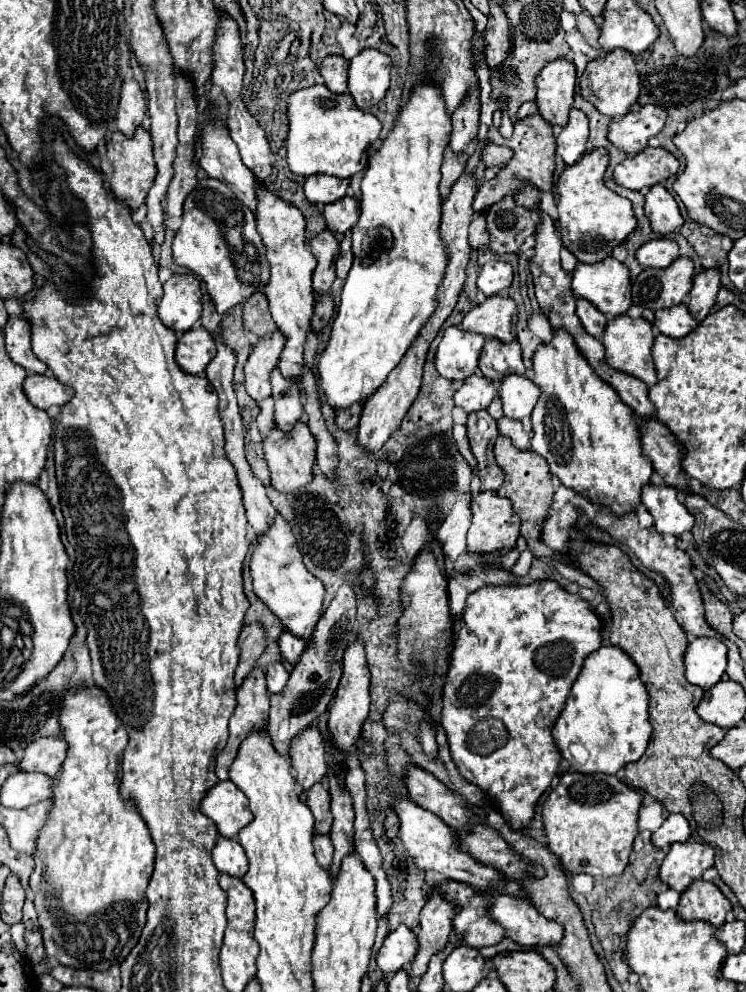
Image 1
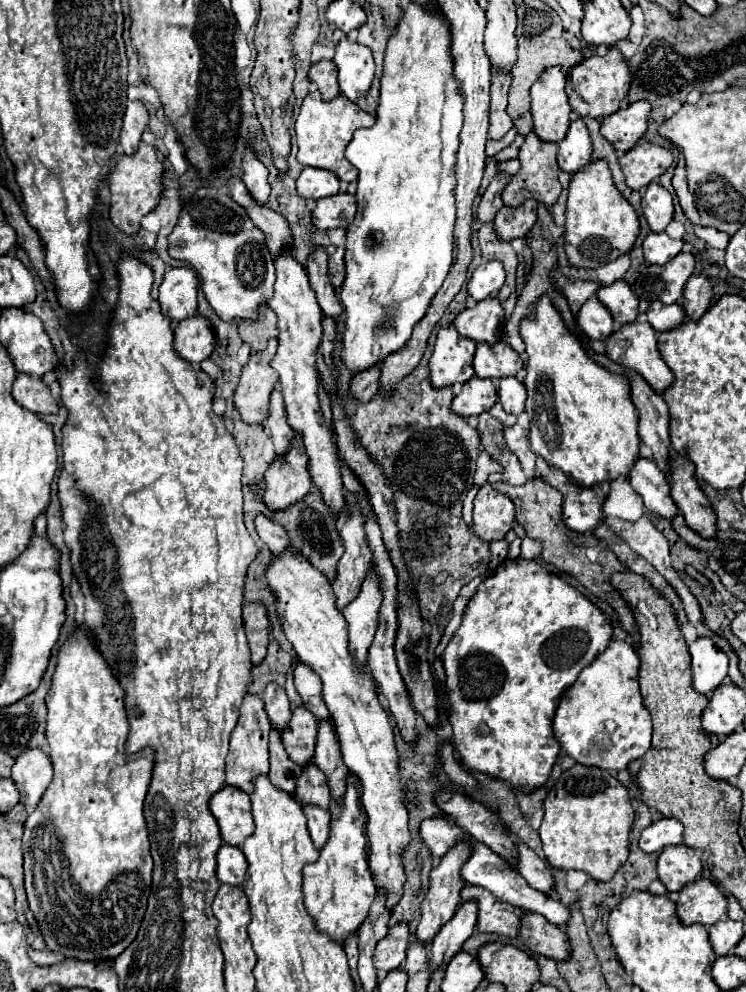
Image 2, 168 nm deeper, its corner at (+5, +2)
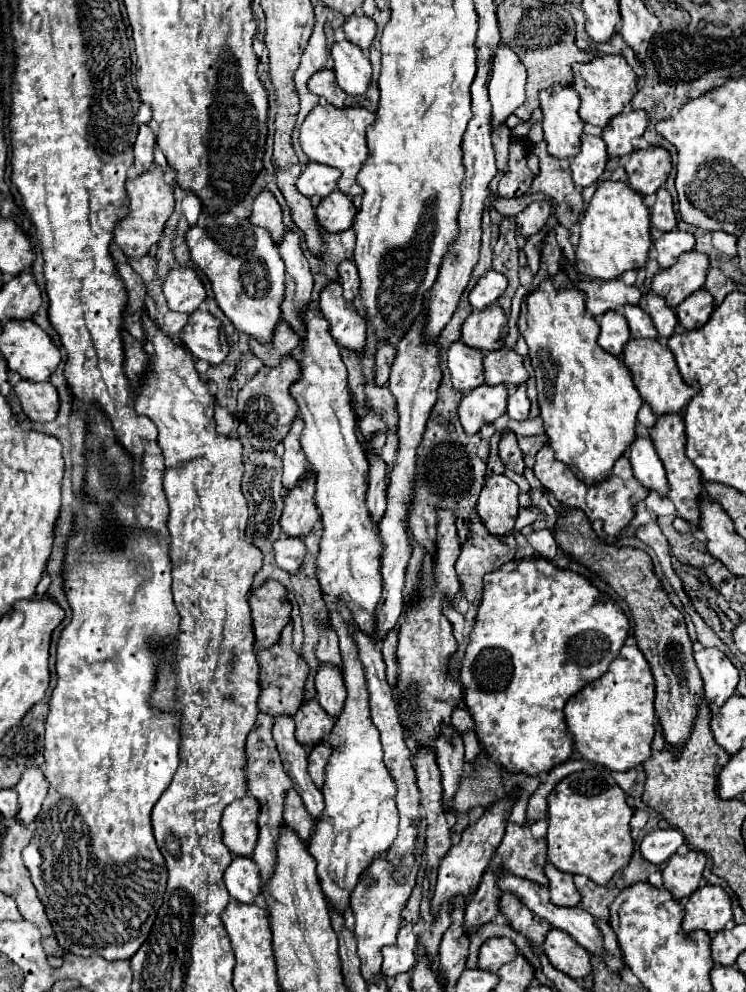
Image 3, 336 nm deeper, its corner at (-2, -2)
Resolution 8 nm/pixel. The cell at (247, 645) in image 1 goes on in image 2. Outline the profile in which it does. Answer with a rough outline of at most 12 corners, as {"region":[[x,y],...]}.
{"region":[[258,601],[244,603],[252,663],[266,657],[268,611]]}

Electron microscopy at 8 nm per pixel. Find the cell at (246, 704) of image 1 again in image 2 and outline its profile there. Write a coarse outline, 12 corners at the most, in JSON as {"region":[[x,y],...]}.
{"region":[[246,695],[230,737],[226,783],[252,793],[268,775],[270,721]]}

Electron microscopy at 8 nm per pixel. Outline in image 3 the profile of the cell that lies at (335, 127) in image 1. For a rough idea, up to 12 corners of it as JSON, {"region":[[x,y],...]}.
{"region":[[317,105],[299,129],[309,161],[337,167],[339,191],[361,195],[361,107]]}

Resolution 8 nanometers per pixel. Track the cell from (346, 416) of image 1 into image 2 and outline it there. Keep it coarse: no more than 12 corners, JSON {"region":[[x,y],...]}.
{"region":[[380,363],[356,373],[350,393],[368,401],[380,389]]}

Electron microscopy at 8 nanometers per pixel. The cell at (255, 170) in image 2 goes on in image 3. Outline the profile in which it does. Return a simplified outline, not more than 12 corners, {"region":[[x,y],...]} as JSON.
{"region":[[263,189],[251,211],[251,223],[267,229],[277,243],[285,233],[281,207]]}

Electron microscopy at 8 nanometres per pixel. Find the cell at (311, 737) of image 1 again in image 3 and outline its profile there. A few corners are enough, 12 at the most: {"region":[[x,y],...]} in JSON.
{"region":[[305,701],[295,713],[295,737],[315,747],[333,721],[319,703]]}

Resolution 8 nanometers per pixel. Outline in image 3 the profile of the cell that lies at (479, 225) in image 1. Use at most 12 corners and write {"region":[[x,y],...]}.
{"region":[[525,141],[509,147],[509,171],[499,181],[499,197],[521,197],[529,189]]}

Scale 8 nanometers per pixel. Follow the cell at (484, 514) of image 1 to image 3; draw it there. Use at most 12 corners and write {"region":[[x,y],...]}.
{"region":[[491,475],[477,513],[495,537],[513,531],[519,487]]}

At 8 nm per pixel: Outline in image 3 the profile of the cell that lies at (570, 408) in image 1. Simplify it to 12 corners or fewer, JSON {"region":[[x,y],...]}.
{"region":[[543,281],[517,327],[555,459],[583,483],[631,447],[635,479],[667,497],[643,399],[599,349],[583,293]]}

